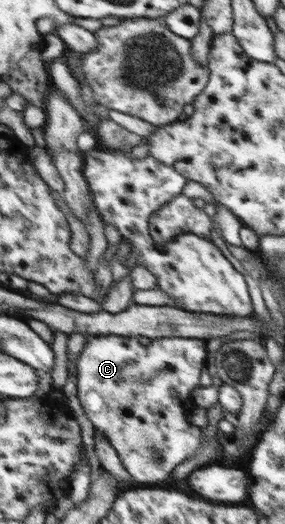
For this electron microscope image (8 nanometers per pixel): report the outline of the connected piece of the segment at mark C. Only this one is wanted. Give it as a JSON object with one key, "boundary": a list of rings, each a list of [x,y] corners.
{"boundary":[[[91,335],[89,336],[89,343],[83,355],[80,358],[79,364],[79,388],[80,399],[83,403],[83,408],[89,416],[89,420],[95,425],[95,432],[99,435],[105,435],[111,445],[113,445],[119,452],[123,459],[127,470],[135,477],[139,484],[149,482],[149,484],[159,484],[165,482],[169,478],[173,478],[175,472],[183,466],[183,464],[196,456],[202,450],[203,439],[205,439],[205,432],[199,426],[191,424],[191,400],[186,400],[186,395],[192,392],[197,387],[201,387],[201,374],[203,368],[208,366],[209,350],[207,348],[207,341],[204,339],[182,338],[174,337],[173,339],[155,339],[147,346],[141,344],[137,337],[117,336],[117,335]]]}

